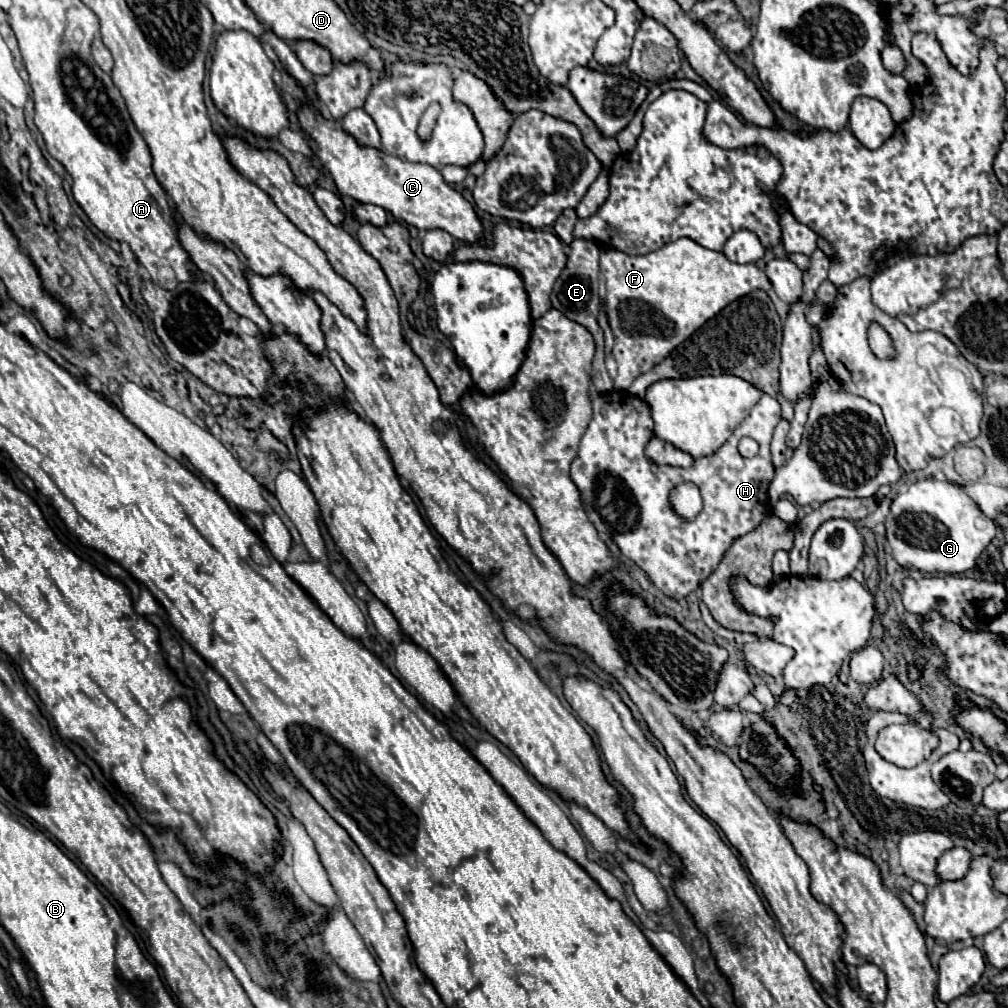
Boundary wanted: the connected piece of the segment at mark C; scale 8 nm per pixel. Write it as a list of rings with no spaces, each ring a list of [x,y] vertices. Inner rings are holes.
[[[311,104],[299,112],[299,122],[305,134],[317,142],[315,158],[323,162],[325,172],[335,180],[341,194],[347,194],[363,204],[377,204],[391,212],[397,220],[403,220],[419,230],[439,228],[465,244],[475,244],[483,238],[483,224],[475,214],[473,204],[467,202],[453,186],[449,186],[437,168],[403,162],[387,152],[359,146],[355,138],[337,128],[333,120],[321,116]]]

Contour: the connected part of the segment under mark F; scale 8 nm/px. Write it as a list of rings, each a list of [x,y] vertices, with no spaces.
[[[679,238],[639,258],[603,250],[601,272],[607,282],[605,304],[619,364],[615,390],[627,390],[639,374],[663,362],[673,348],[733,300],[753,290],[773,290],[767,274],[755,264],[733,264],[721,252],[707,250],[689,238]]]

